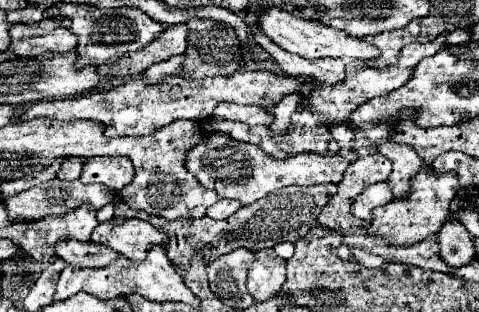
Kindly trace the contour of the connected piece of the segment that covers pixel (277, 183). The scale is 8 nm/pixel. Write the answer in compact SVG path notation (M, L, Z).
M205 135L185 157L185 169L201 181L203 187L215 189L223 199L235 199L241 205L251 205L253 201L275 193L287 185L319 185L319 183L339 183L343 179L349 161L337 155L317 155L299 153L297 157L285 161L273 161L261 149L249 143L233 141L229 135Z

